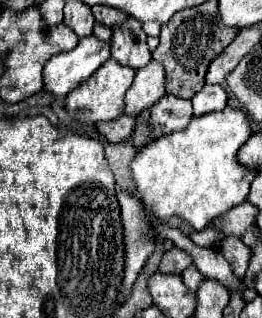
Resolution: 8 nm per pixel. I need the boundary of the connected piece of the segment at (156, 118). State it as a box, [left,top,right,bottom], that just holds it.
[131,95,193,149]

